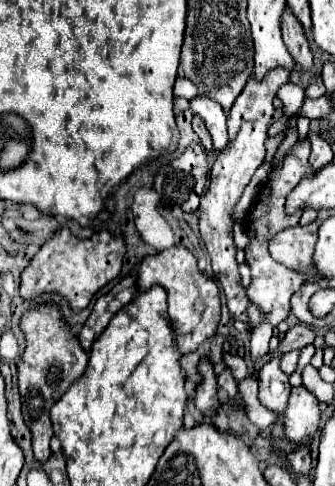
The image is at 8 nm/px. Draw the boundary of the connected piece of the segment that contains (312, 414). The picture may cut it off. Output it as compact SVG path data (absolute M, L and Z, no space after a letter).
M295 387L285 407L285 433L293 443L309 443L319 429L319 401L305 387Z

